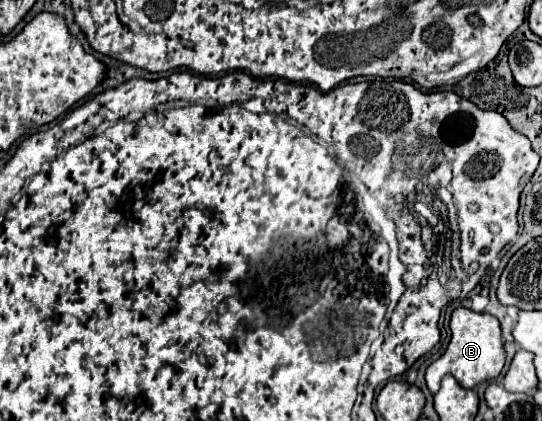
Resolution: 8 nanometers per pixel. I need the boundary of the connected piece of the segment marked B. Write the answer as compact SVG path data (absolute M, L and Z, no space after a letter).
M458 308L452 314L450 330L452 330L452 340L446 352L436 362L432 362L426 370L426 386L432 394L438 392L444 374L452 374L464 388L474 388L480 382L494 380L502 372L506 352L504 352L502 328L498 318L494 318L492 314L478 314L468 308Z

